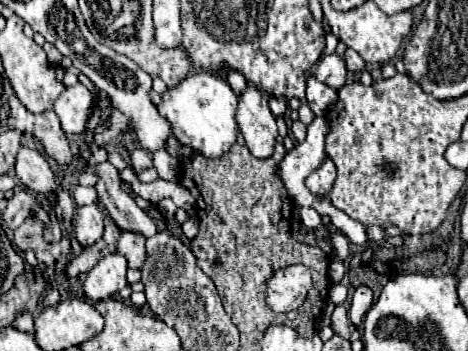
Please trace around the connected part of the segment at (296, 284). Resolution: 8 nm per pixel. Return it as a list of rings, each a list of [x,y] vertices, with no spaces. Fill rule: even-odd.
[[[289,265],[277,269],[267,281],[267,305],[275,313],[289,313],[303,305],[311,289],[311,269]]]

